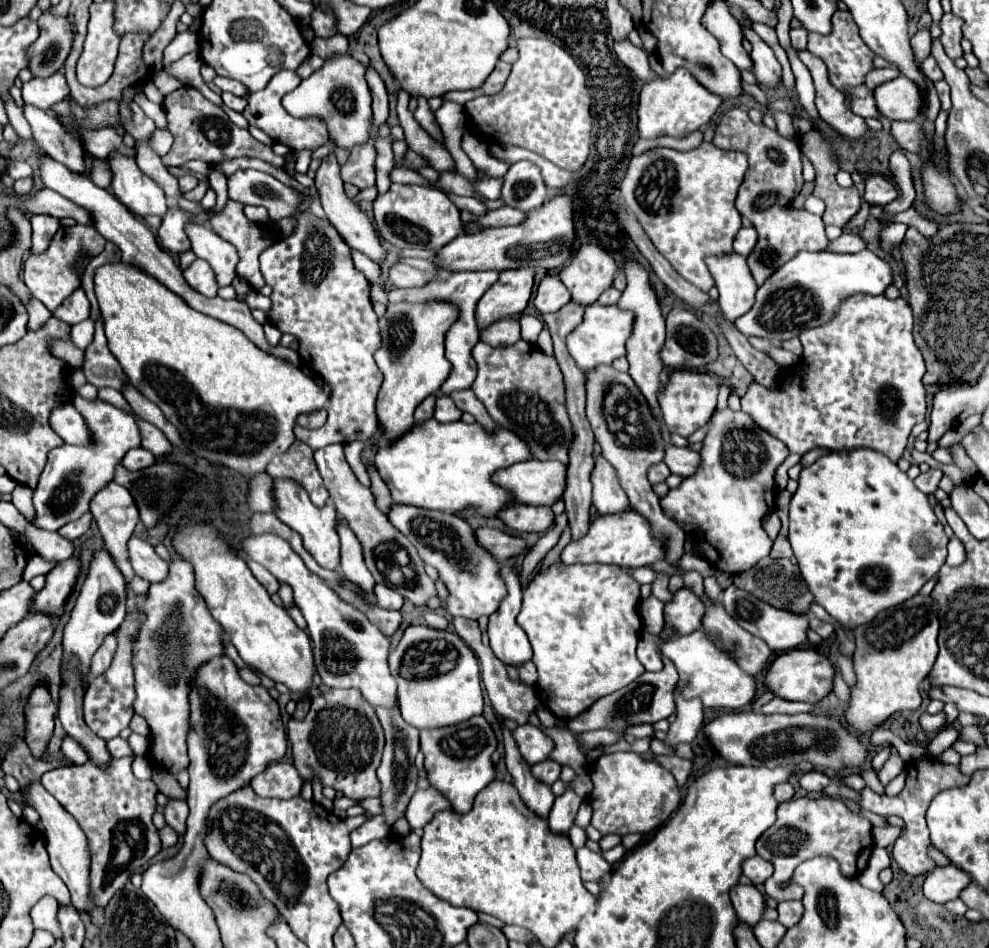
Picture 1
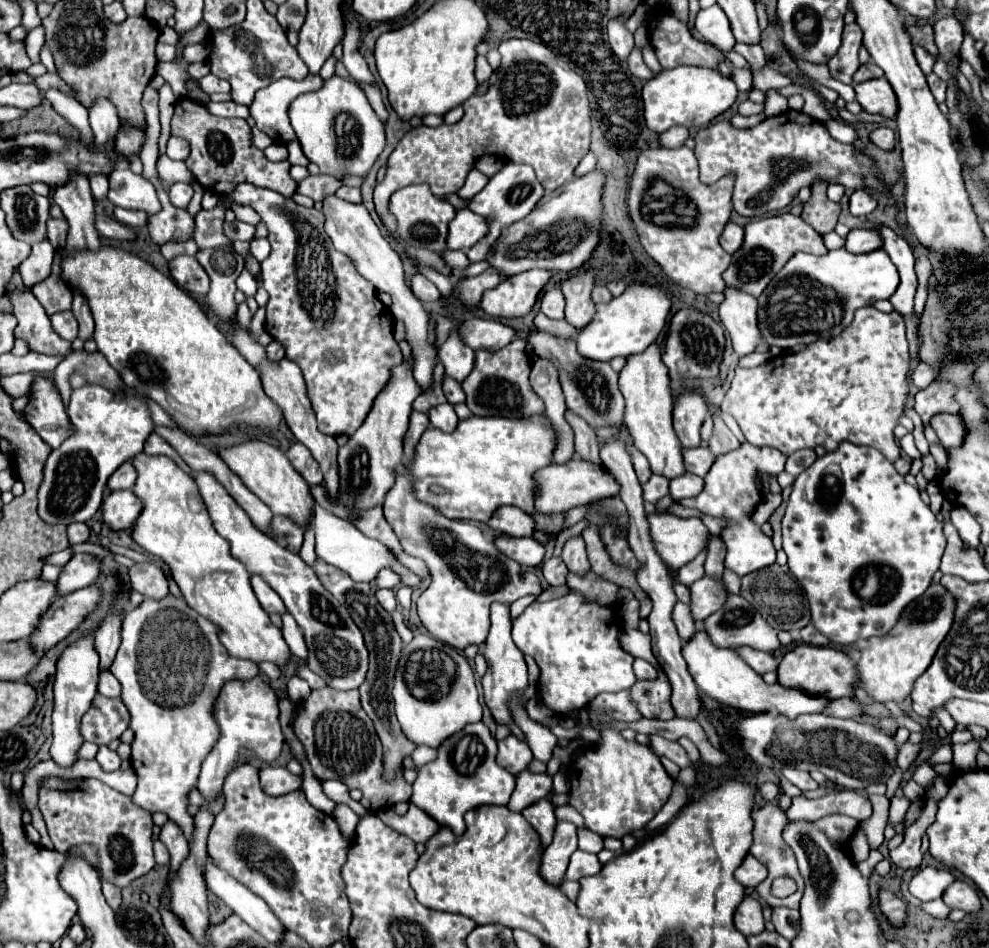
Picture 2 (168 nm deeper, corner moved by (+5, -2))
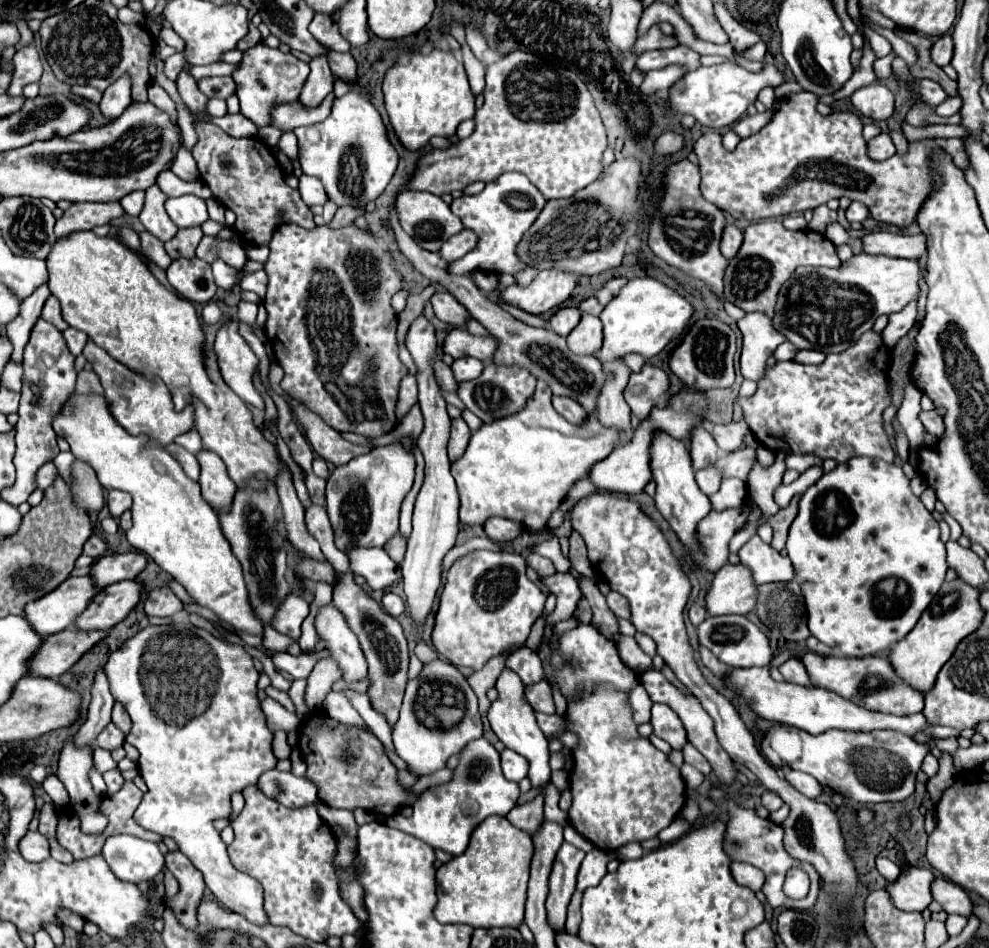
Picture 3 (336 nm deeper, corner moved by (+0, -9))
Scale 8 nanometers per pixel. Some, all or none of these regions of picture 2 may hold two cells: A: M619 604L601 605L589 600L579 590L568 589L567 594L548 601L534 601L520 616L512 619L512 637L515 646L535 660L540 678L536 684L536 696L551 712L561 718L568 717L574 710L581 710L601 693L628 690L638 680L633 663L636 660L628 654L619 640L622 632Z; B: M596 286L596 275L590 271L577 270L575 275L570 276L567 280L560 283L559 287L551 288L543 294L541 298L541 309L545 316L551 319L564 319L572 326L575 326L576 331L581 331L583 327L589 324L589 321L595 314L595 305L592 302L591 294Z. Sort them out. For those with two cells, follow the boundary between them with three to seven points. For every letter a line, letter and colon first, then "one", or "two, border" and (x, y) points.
A: one
B: two, border (559, 286), (565, 303), (563, 310), (564, 318)

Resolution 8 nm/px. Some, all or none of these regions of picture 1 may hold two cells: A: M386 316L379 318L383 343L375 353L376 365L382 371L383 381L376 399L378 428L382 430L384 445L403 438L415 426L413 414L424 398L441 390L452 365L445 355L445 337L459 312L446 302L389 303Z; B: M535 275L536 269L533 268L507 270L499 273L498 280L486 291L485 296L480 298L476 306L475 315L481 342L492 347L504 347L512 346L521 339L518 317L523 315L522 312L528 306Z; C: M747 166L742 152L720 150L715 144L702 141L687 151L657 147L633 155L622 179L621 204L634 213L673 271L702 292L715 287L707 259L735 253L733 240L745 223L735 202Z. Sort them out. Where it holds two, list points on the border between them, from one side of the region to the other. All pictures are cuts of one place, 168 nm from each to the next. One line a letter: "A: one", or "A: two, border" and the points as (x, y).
A: one
B: two, border (517, 318), (515, 316), (502, 317), (479, 329)
C: one

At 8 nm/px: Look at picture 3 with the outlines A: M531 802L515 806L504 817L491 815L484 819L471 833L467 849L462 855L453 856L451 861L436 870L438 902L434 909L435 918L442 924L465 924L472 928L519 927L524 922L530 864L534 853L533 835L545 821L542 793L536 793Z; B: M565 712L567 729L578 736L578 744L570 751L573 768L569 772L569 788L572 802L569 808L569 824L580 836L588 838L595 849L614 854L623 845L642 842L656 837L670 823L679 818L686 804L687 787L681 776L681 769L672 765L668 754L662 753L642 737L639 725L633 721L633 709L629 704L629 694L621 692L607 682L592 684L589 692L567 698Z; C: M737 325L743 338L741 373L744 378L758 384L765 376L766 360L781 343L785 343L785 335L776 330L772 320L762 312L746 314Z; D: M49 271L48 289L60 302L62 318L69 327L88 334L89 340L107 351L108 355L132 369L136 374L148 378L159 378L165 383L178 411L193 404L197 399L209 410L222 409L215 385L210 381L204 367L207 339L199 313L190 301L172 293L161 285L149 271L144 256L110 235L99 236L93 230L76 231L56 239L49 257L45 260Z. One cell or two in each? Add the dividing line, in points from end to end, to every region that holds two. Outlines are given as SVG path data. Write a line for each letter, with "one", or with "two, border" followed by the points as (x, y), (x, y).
A: two, border (506, 816), (505, 818), (510, 823), (531, 838)
B: one
C: one
D: one

